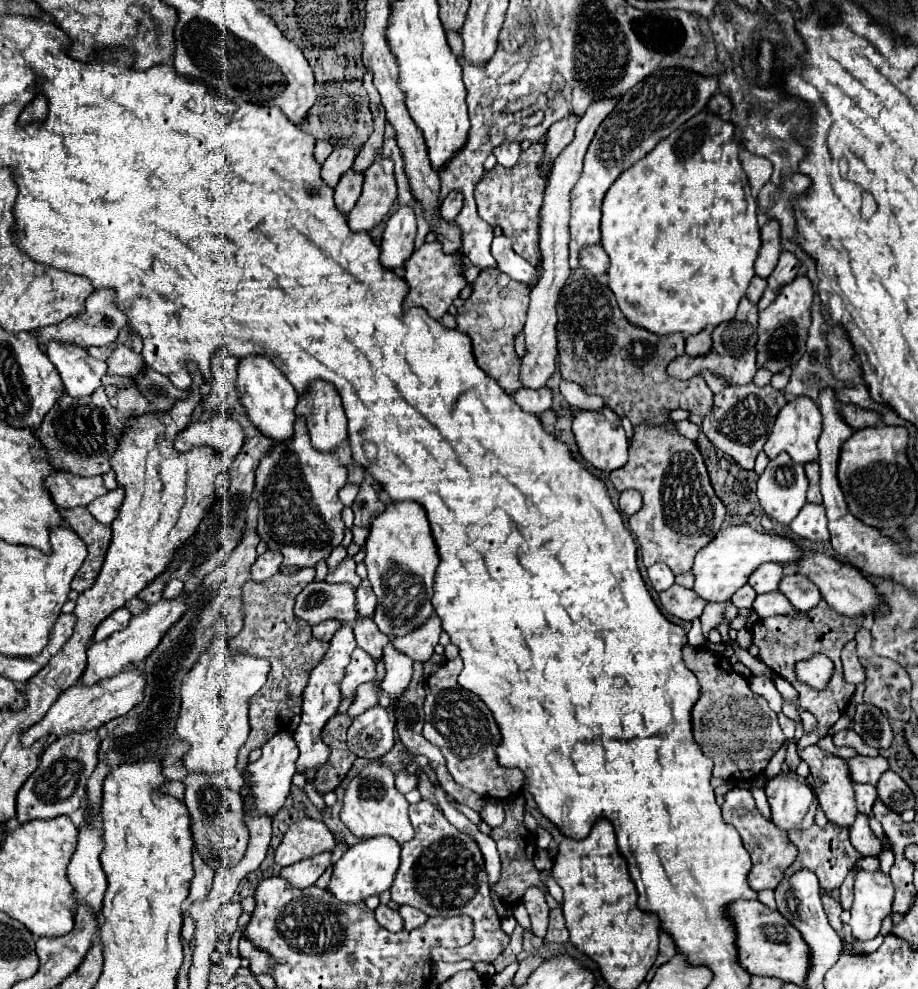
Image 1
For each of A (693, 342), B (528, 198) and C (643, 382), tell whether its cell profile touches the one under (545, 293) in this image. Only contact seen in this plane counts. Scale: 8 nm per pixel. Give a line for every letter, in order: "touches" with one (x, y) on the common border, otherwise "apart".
A: apart
B: touches (539, 218)
C: touches (557, 320)

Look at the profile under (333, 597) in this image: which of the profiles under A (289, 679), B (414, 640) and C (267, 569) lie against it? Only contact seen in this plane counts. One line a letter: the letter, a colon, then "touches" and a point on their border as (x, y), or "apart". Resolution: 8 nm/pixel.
A: touches (294, 605)
B: apart
C: apart

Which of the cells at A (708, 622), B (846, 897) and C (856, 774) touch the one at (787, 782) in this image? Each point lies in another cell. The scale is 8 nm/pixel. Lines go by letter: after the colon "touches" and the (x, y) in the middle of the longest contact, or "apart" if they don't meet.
A: apart
B: apart
C: apart

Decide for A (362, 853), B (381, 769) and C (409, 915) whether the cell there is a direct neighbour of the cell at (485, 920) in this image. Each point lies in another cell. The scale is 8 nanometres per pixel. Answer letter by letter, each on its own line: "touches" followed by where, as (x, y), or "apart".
A: touches (398, 866)
B: touches (411, 825)
C: touches (416, 907)

